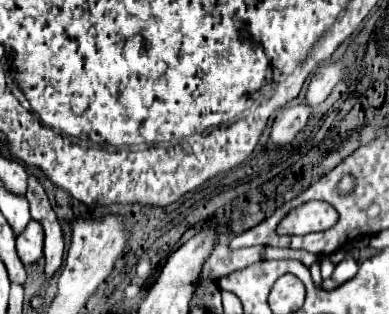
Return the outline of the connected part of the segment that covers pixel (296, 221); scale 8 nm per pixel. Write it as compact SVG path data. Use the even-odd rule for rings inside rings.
M310 200L294 210L290 210L284 220L278 224L278 234L308 234L308 232L320 232L338 222L336 210L318 200Z

